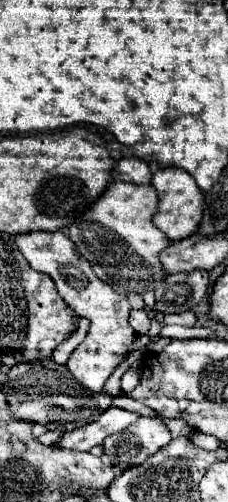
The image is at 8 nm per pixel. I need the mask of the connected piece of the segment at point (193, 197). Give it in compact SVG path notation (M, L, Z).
M164 167L152 175L152 187L158 193L158 209L152 215L152 223L170 239L180 241L196 233L198 219L202 219L202 191L194 177L178 167Z

